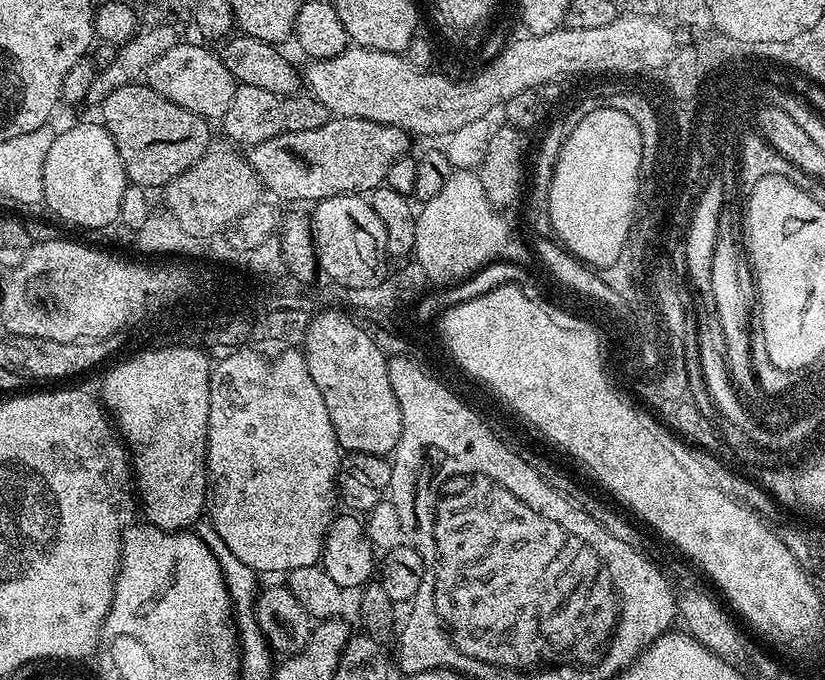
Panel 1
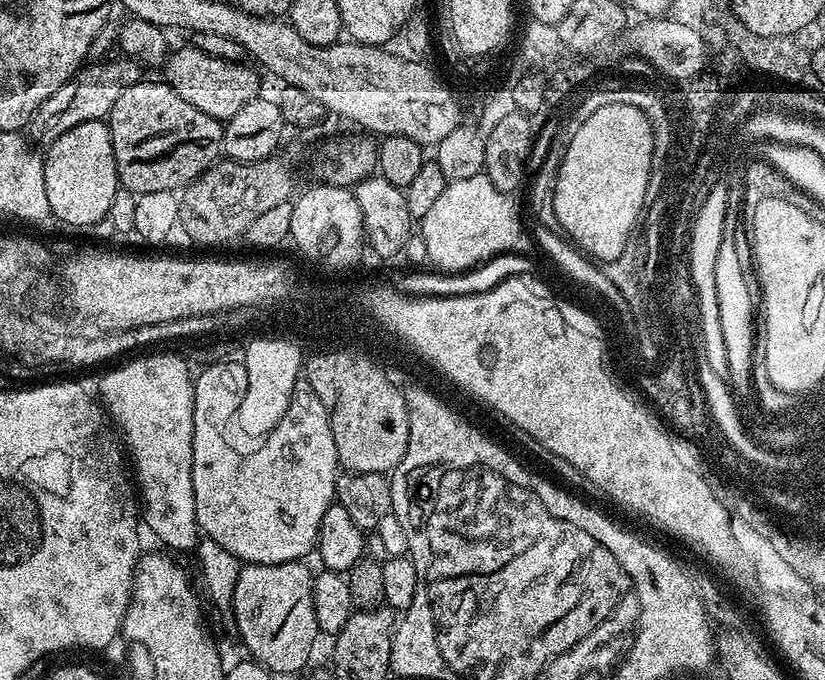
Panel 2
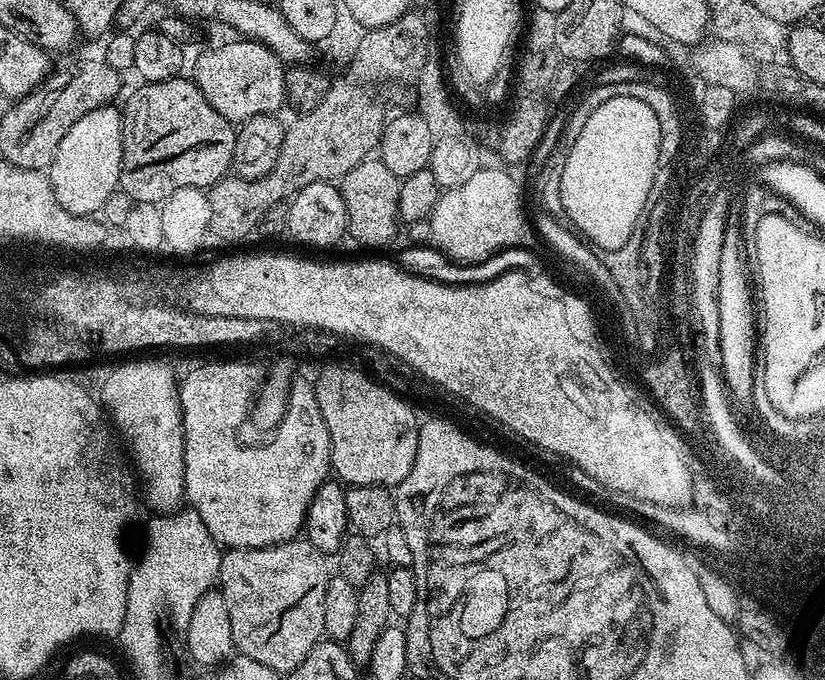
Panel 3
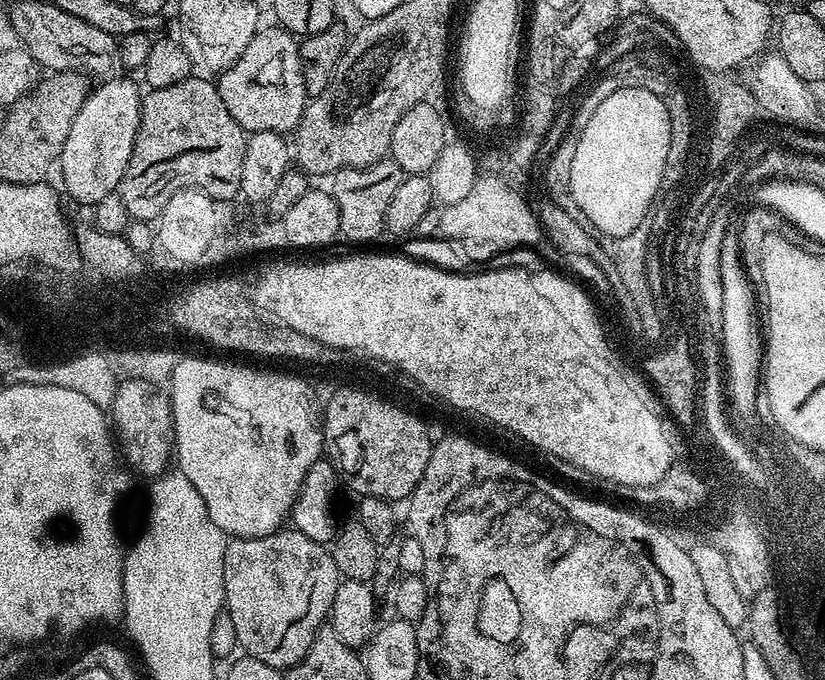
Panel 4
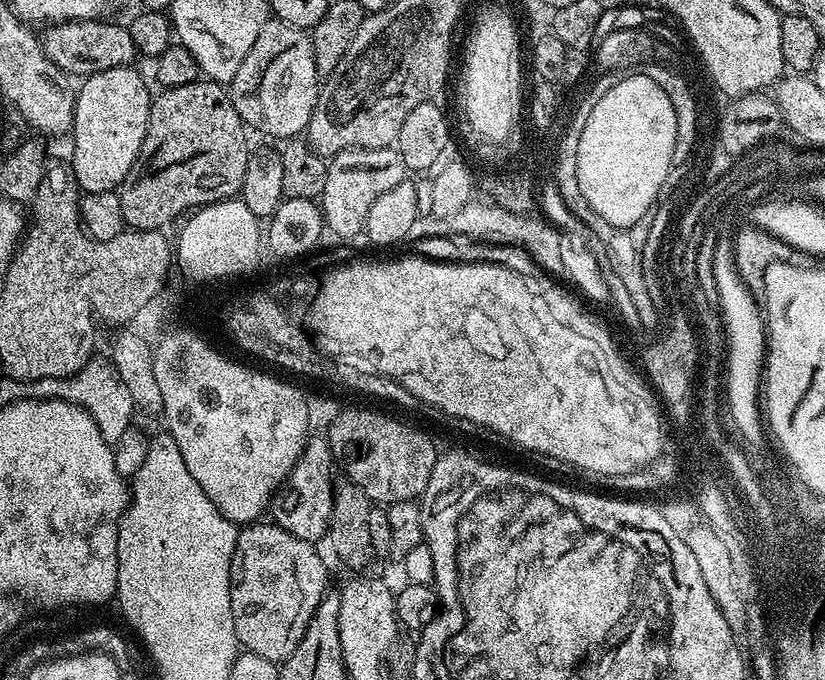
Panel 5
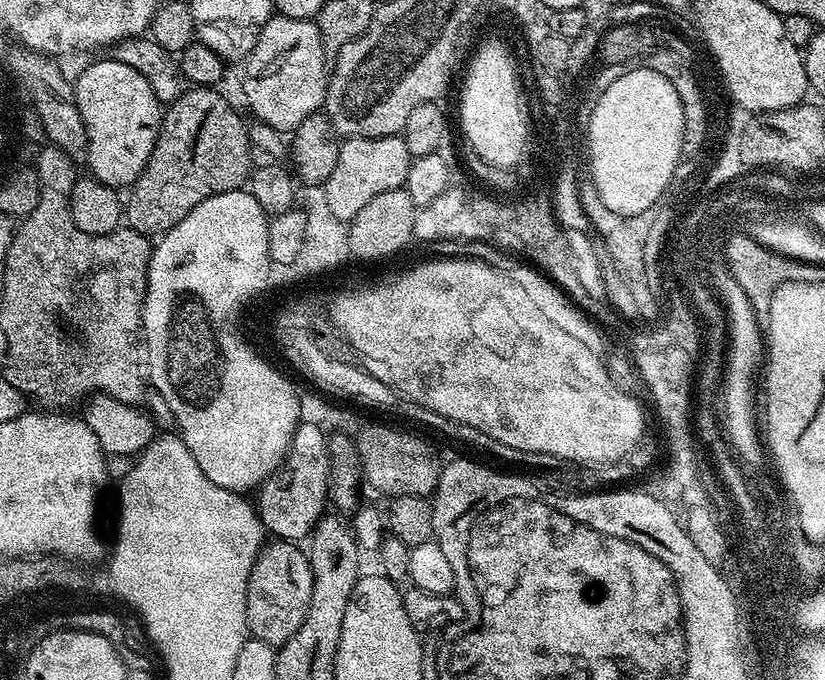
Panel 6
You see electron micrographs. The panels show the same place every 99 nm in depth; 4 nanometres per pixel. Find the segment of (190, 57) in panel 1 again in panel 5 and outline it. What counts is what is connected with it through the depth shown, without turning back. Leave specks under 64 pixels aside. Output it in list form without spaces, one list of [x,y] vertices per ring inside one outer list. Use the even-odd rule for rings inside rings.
[[[269,18],[230,83],[234,110],[253,133],[273,136],[279,142],[299,137],[307,129],[318,102],[322,77],[314,62],[311,35],[303,28]]]

